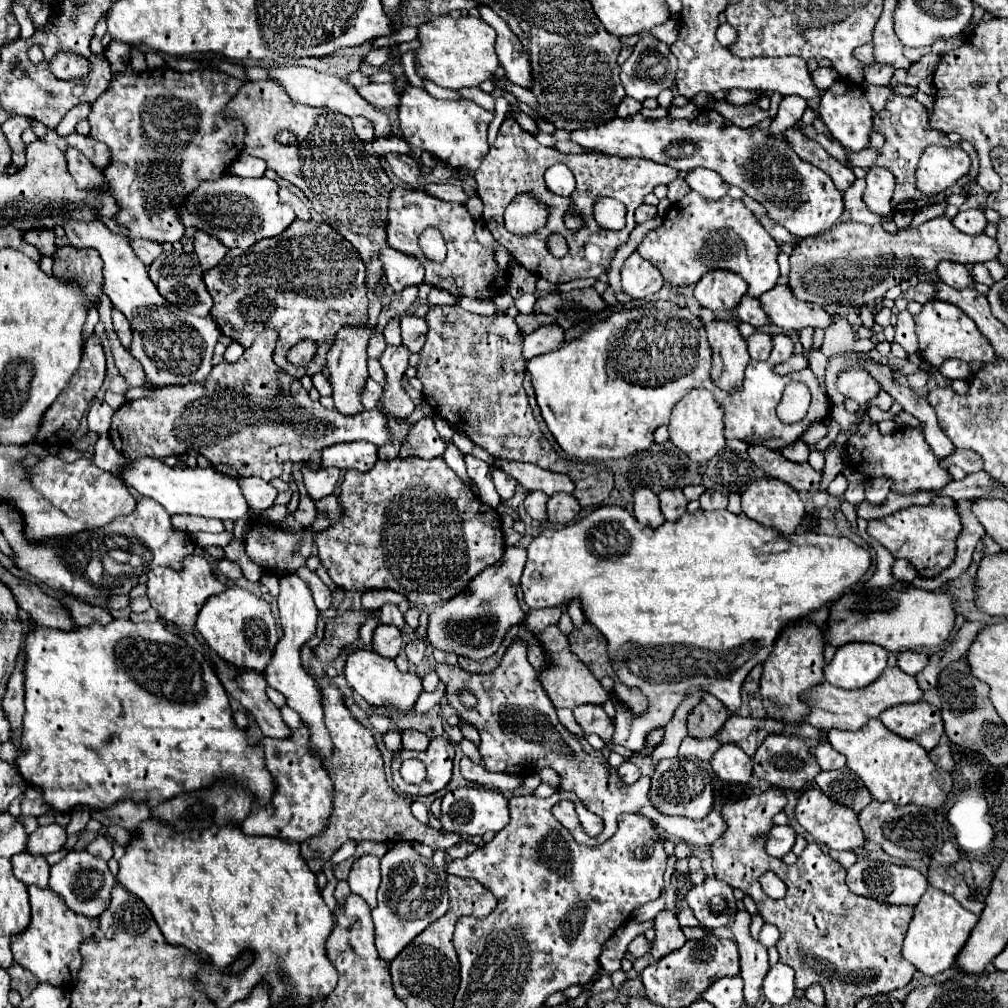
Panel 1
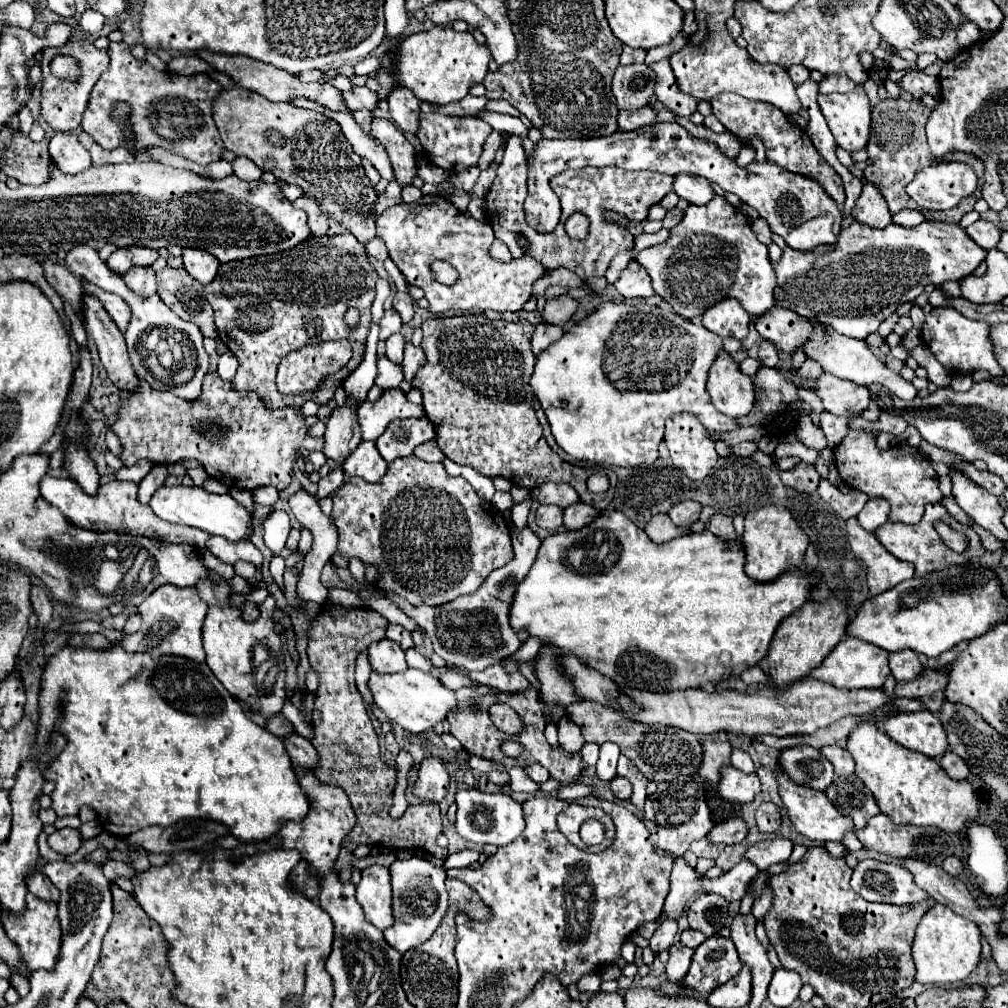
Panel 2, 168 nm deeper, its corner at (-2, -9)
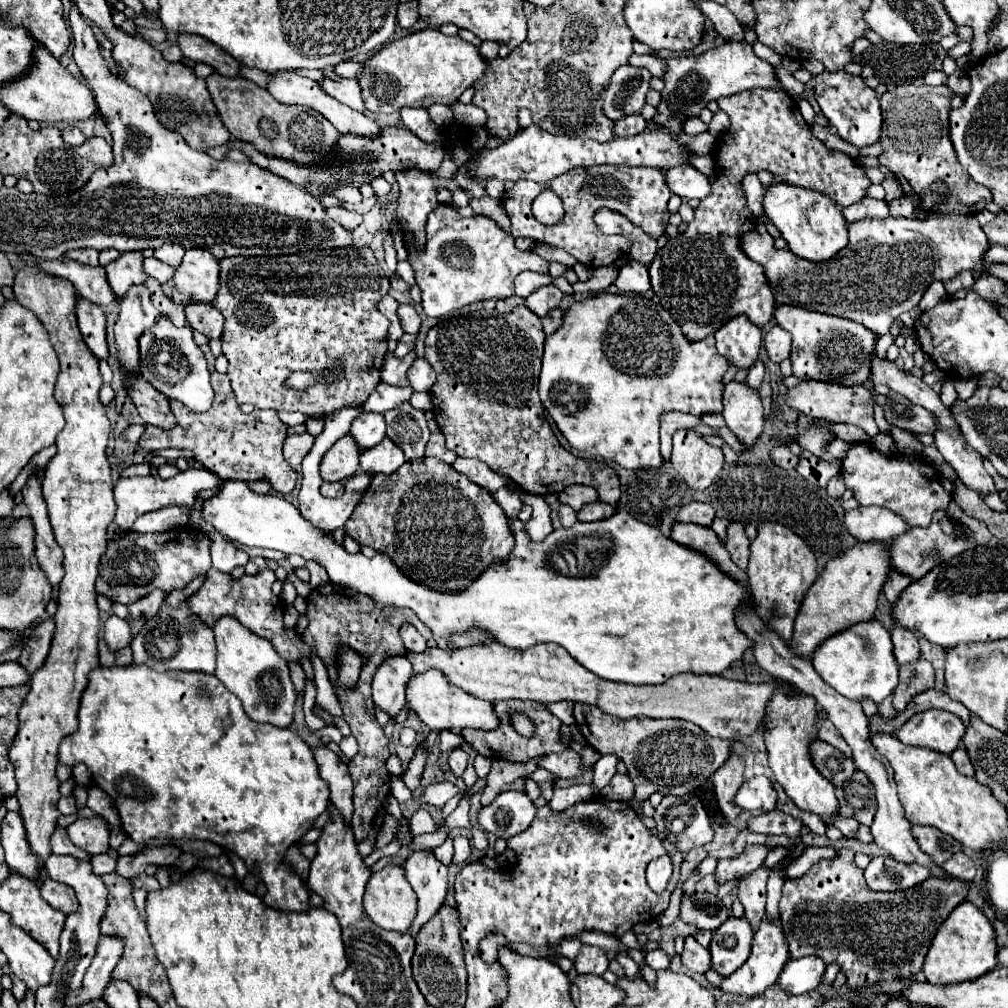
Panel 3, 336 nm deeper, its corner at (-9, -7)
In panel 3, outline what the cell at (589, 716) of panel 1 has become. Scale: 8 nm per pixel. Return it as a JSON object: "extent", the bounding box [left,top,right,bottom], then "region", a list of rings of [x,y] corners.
{"extent":[574,703,734,821],"region":[[[584,703],[574,705],[574,719],[574,725],[594,751],[600,755],[618,755],[624,761],[628,777],[634,781],[634,797],[630,799],[630,805],[642,821],[642,803],[652,793],[678,797],[690,793],[724,765],[734,747],[734,739],[710,737],[698,725],[680,719],[618,719]]]}

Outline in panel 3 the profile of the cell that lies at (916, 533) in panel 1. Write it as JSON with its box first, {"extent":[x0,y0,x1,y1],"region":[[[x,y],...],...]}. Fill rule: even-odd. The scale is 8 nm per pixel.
{"extent":[890,501,992,579],"region":[[[950,501],[950,507],[946,511],[936,511],[936,517],[932,519],[930,527],[912,527],[908,533],[904,533],[904,537],[894,537],[894,541],[890,545],[892,569],[896,569],[898,573],[904,573],[912,579],[922,579],[932,567],[960,555],[964,549],[970,549],[972,545],[986,545],[990,539],[992,539],[992,535],[990,535],[988,527],[982,521],[978,521],[974,517],[968,517],[954,501]],[[944,517],[948,517],[950,521],[970,529],[970,535],[968,537],[950,537],[950,535],[946,535],[940,527],[940,521]]]}

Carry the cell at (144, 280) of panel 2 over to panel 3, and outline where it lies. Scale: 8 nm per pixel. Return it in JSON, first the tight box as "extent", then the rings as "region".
{"extent":[114,285,160,391],"region":[[[134,285],[126,295],[124,301],[120,301],[120,317],[114,325],[114,337],[116,337],[116,351],[118,351],[118,361],[120,361],[120,377],[124,383],[124,391],[126,385],[132,377],[140,375],[140,353],[138,353],[138,339],[152,329],[152,325],[160,319],[160,313],[154,309],[154,305],[150,303],[150,295],[148,289],[144,285]]]}

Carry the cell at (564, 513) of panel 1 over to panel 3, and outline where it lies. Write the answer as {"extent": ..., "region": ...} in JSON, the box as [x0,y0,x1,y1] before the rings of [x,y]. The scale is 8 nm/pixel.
{"extent":[578,501,616,521],"region":[[[596,501],[596,503],[586,505],[584,509],[578,511],[578,521],[602,521],[602,519],[612,517],[614,513],[616,513],[616,507],[614,505]]]}

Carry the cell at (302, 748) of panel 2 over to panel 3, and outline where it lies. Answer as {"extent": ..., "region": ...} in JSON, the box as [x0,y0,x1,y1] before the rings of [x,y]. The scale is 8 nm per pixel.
{"extent":[314,747,352,823],"region":[[[316,747],[314,749],[316,763],[320,767],[320,775],[330,785],[332,791],[332,805],[340,811],[340,817],[350,823],[352,821],[352,779],[348,775],[348,765],[338,759],[336,753],[330,749]]]}

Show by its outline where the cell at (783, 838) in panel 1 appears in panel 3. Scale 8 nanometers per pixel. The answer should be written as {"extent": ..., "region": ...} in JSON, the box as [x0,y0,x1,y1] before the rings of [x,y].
{"extent":[716,845,770,883],"region":[[[750,845],[746,847],[740,855],[732,857],[732,859],[720,859],[718,867],[716,867],[716,883],[726,883],[726,881],[734,881],[740,879],[748,873],[752,873],[756,867],[760,867],[768,855],[770,847],[764,845]]]}

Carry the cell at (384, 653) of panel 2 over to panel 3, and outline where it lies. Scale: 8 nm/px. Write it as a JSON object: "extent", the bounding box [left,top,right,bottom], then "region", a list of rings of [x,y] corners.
{"extent":[372,657,412,719],"region":[[[406,657],[386,659],[372,679],[372,699],[378,709],[394,719],[398,711],[406,705],[406,683],[412,677],[412,665]]]}

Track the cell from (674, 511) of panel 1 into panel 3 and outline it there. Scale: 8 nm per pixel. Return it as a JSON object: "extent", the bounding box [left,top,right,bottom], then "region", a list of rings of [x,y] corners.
{"extent":[676,503,714,525],"region":[[[688,503],[678,511],[676,521],[680,523],[698,523],[698,525],[712,525],[714,509],[708,503]]]}

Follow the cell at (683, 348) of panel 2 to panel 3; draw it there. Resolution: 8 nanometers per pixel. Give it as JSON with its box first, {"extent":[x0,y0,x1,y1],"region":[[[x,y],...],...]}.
{"extent":[538,293,728,469],"region":[[[602,293],[572,303],[564,313],[562,327],[546,337],[538,387],[542,405],[576,451],[604,457],[626,469],[644,469],[660,467],[664,463],[660,455],[658,429],[660,415],[666,409],[696,417],[720,413],[720,381],[726,369],[728,361],[716,353],[714,337],[690,343],[656,299],[648,299],[644,295]]]}

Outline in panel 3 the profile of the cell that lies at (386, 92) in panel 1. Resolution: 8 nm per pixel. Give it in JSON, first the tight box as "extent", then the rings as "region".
{"extent":[316,79,364,111],"region":[[[320,79],[316,81],[320,85],[320,89],[334,97],[336,101],[348,105],[350,109],[356,109],[356,111],[364,111],[364,101],[360,97],[360,85],[356,79]]]}

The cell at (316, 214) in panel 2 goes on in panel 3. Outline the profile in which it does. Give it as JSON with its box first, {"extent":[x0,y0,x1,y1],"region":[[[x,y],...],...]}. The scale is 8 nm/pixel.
{"extent":[328,205,362,229],"region":[[[340,205],[330,207],[330,209],[328,209],[328,215],[330,215],[330,217],[332,217],[336,223],[344,225],[346,229],[356,229],[356,227],[362,223],[362,215],[360,215],[360,213],[348,211],[348,209],[340,207]]]}

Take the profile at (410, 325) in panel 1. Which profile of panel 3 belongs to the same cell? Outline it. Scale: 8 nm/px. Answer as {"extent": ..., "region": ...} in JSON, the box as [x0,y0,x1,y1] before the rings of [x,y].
{"extent":[408,357,436,393],"region":[[[418,357],[414,361],[414,365],[410,367],[410,371],[408,371],[408,381],[410,381],[410,387],[414,391],[428,393],[432,389],[432,385],[436,383],[436,373],[424,357]]]}

